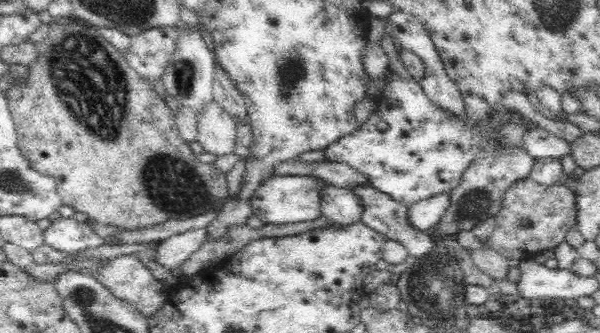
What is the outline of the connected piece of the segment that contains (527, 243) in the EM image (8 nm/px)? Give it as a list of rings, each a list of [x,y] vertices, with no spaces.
[[[523,178],[511,184],[501,196],[501,209],[494,215],[496,228],[489,237],[483,241],[493,250],[501,253],[504,257],[515,258],[519,250],[529,253],[531,256],[539,254],[543,250],[554,249],[565,241],[565,234],[571,227],[577,226],[578,209],[576,205],[576,192],[567,188],[565,184],[549,184],[543,186],[532,178]]]

